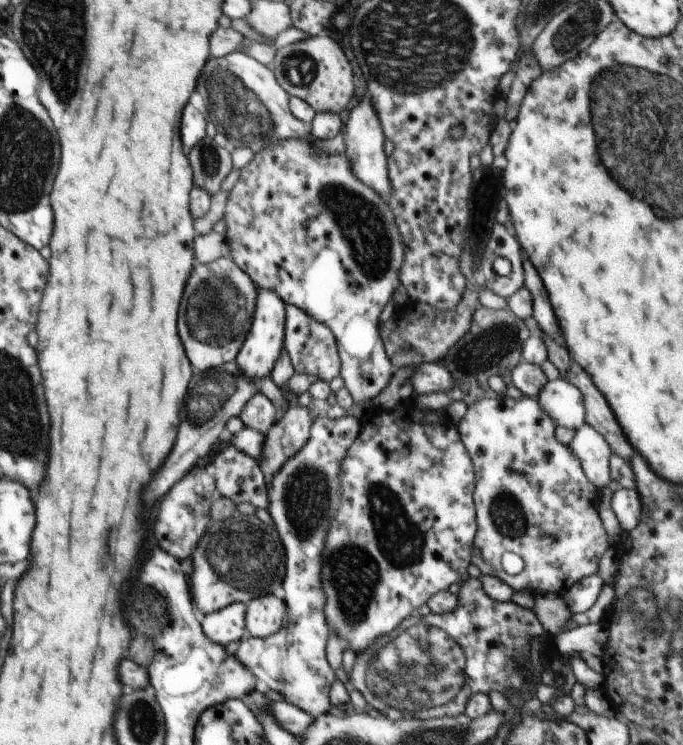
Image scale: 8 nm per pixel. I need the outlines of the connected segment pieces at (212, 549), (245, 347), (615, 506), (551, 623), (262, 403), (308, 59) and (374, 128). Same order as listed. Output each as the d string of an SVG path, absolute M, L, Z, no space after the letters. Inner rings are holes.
M238 510L224 520L213 520L207 531L198 541L192 554L192 574L189 590L191 601L197 614L201 617L214 611L226 608L229 604L244 603L247 605L255 598L271 594L284 598L282 581L286 576L286 551L274 530L274 526L262 522L256 515L243 515Z
M258 287L254 320L252 320L250 332L248 332L248 336L246 336L246 340L244 340L235 360L242 376L250 378L252 382L257 384L260 384L267 376L270 377L278 356L282 356L286 330L285 305L285 302L275 292Z
M620 488L612 495L611 507L623 533L631 531L641 519L643 506L637 490Z
M547 592L541 594L541 597L535 597L535 602L533 612L539 618L548 636L553 636L560 632L562 626L566 624L572 615L564 599L559 594Z
M259 391L248 400L239 417L246 427L265 435L276 422L276 406Z
M327 34L311 36L281 47L274 56L274 76L289 96L307 102L317 113L340 114L354 94L352 66L340 45Z
M362 100L350 111L348 122L346 122L345 154L351 161L356 178L362 180L366 186L374 188L374 192L378 192L378 196L382 196L382 200L389 201L392 184L387 169L387 157L384 153L384 139L384 130L382 130L374 104L371 100Z

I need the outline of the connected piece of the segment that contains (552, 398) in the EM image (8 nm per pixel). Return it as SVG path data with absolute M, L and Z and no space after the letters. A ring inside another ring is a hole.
M561 376L556 380L547 381L542 392L538 395L537 401L544 409L544 412L552 418L556 428L577 431L584 423L586 423L582 394L580 394L580 390L578 390L574 384L570 384L570 382L566 380L566 377Z

